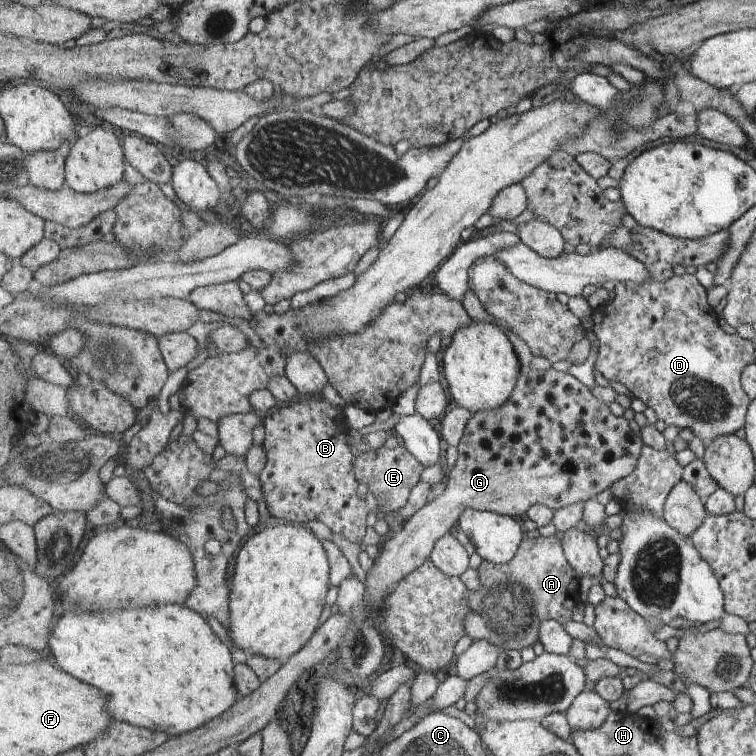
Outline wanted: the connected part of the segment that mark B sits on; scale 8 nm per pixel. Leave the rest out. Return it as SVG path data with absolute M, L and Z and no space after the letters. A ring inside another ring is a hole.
M322 394L301 397L293 403L280 404L269 414L264 415L265 440L263 448L267 456L266 468L259 476L268 512L291 523L321 521L333 532L342 534L355 545L363 544L367 532L367 516L370 511L367 502L357 496L359 482L353 467L353 454L347 444L347 436L341 424L335 420L333 412L341 412L332 406Z

